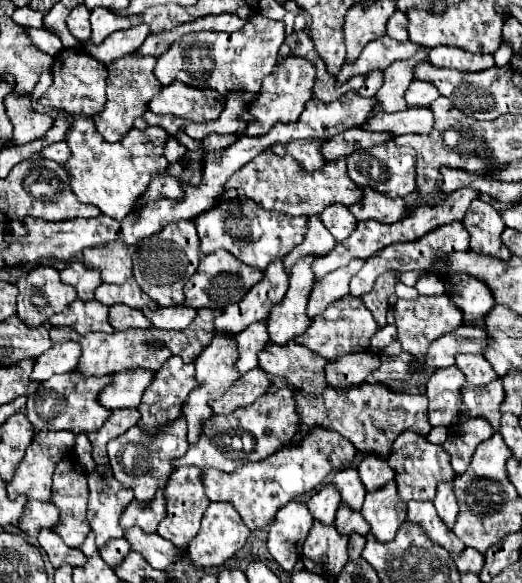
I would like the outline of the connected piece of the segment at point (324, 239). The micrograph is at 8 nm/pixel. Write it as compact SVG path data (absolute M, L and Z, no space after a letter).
M309 217L309 231L305 235L305 241L301 245L297 245L287 257L285 257L285 267L287 271L295 265L297 259L303 259L307 255L317 255L323 257L327 255L333 247L335 247L335 239L333 235L325 229L325 225L321 223L319 217Z

